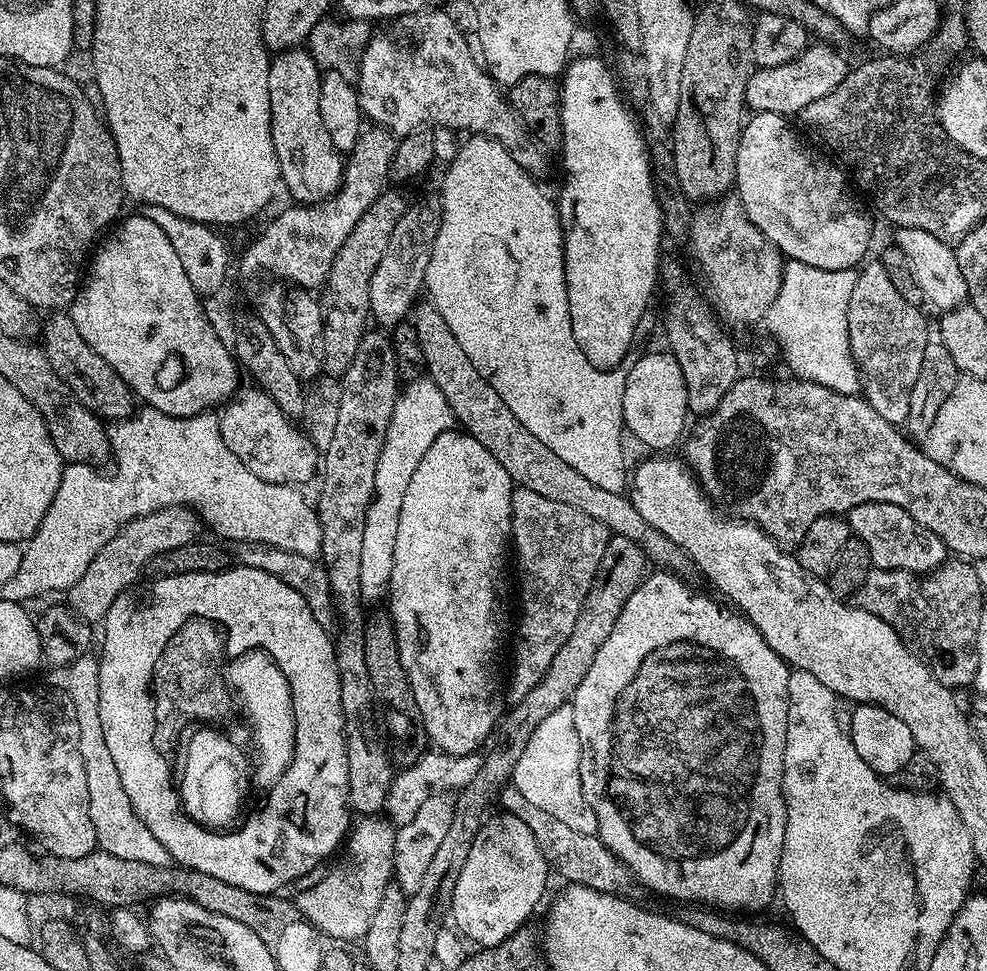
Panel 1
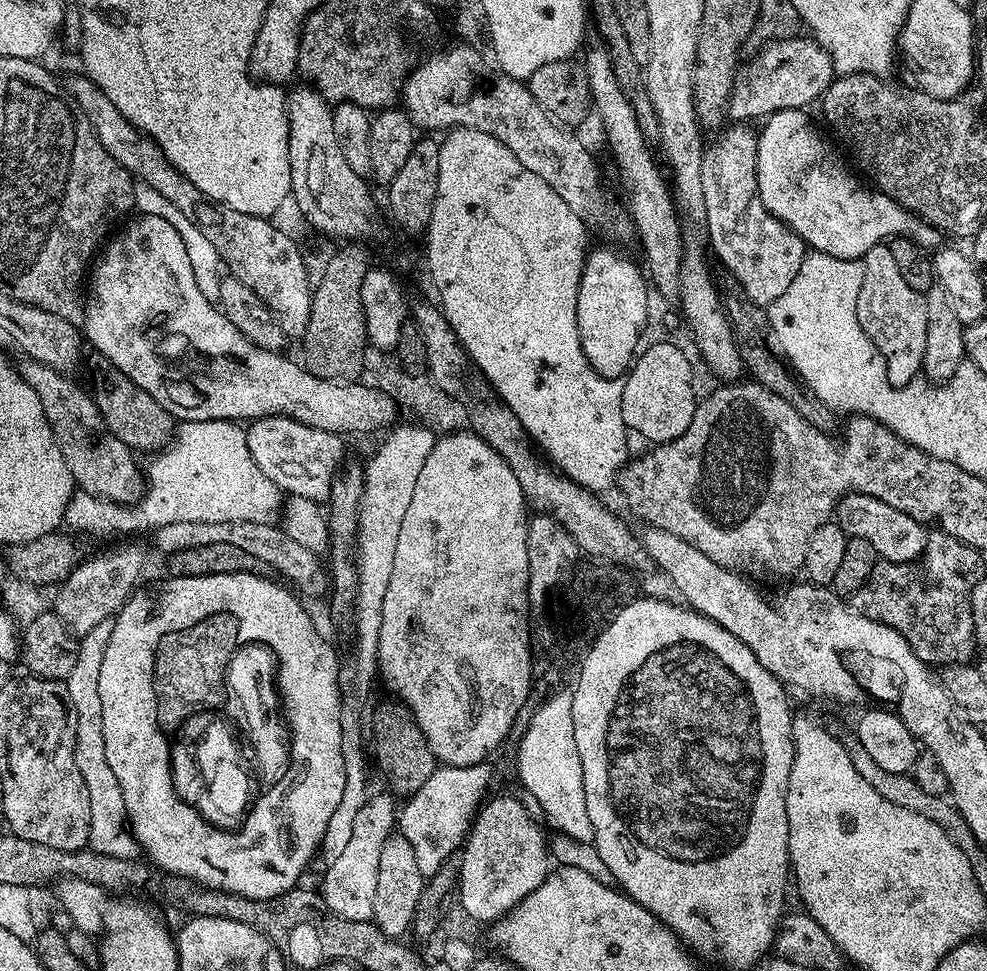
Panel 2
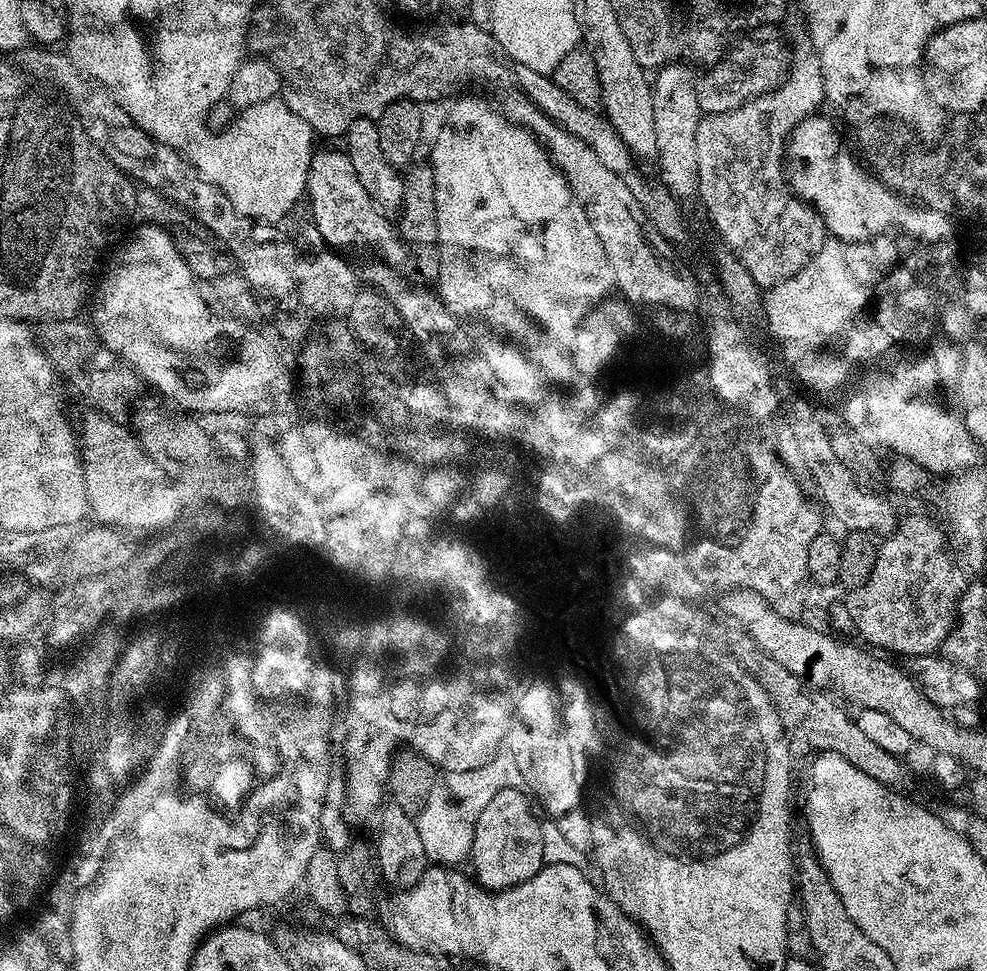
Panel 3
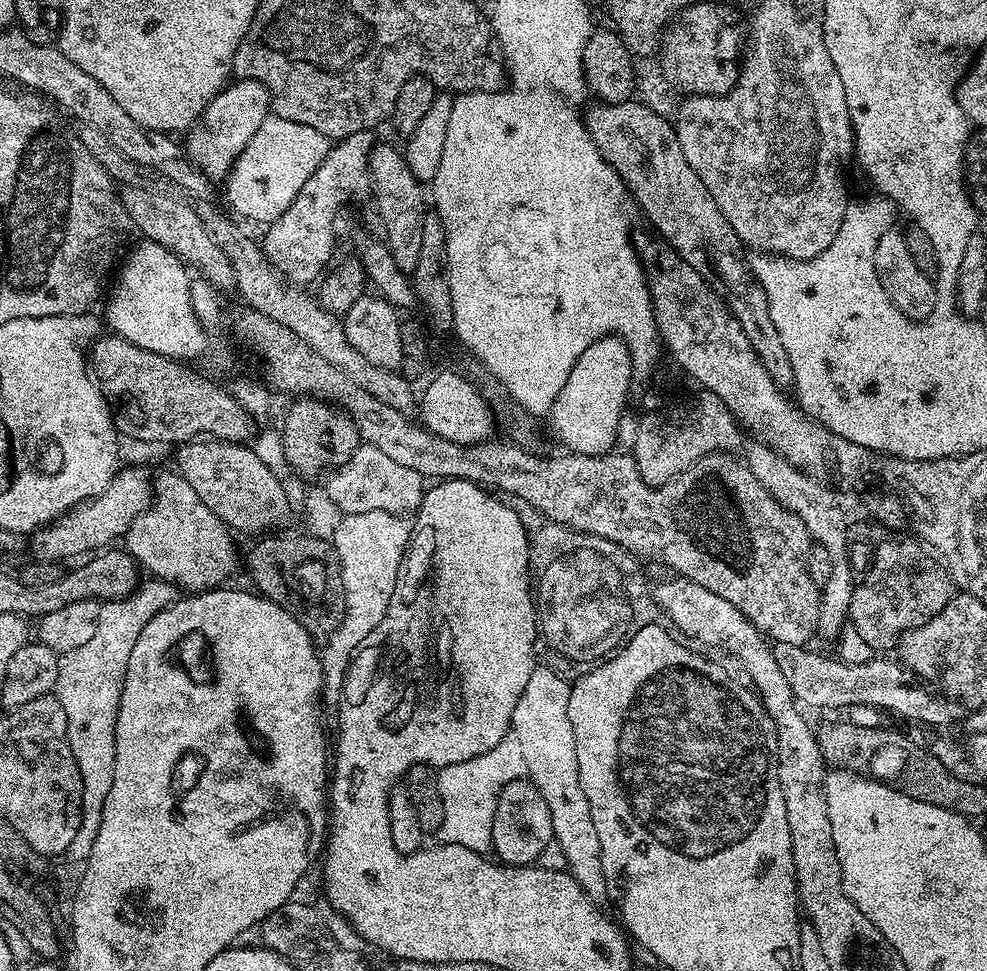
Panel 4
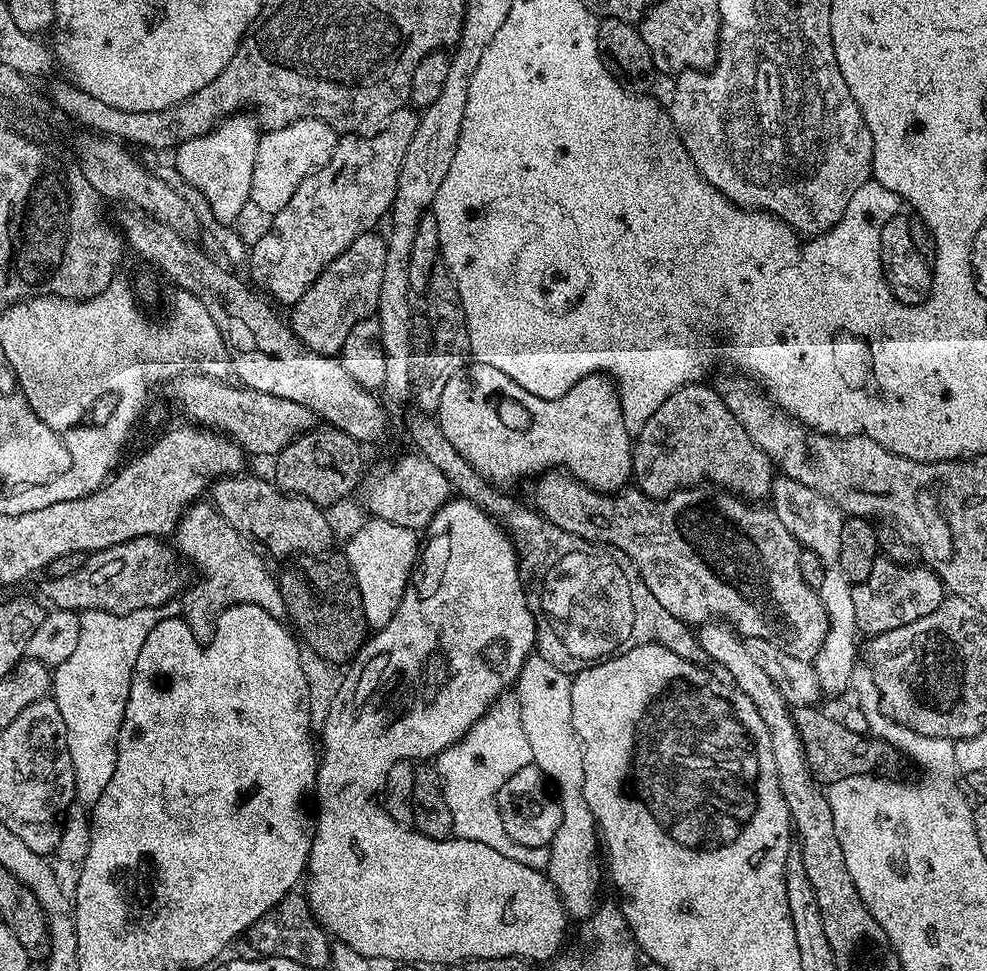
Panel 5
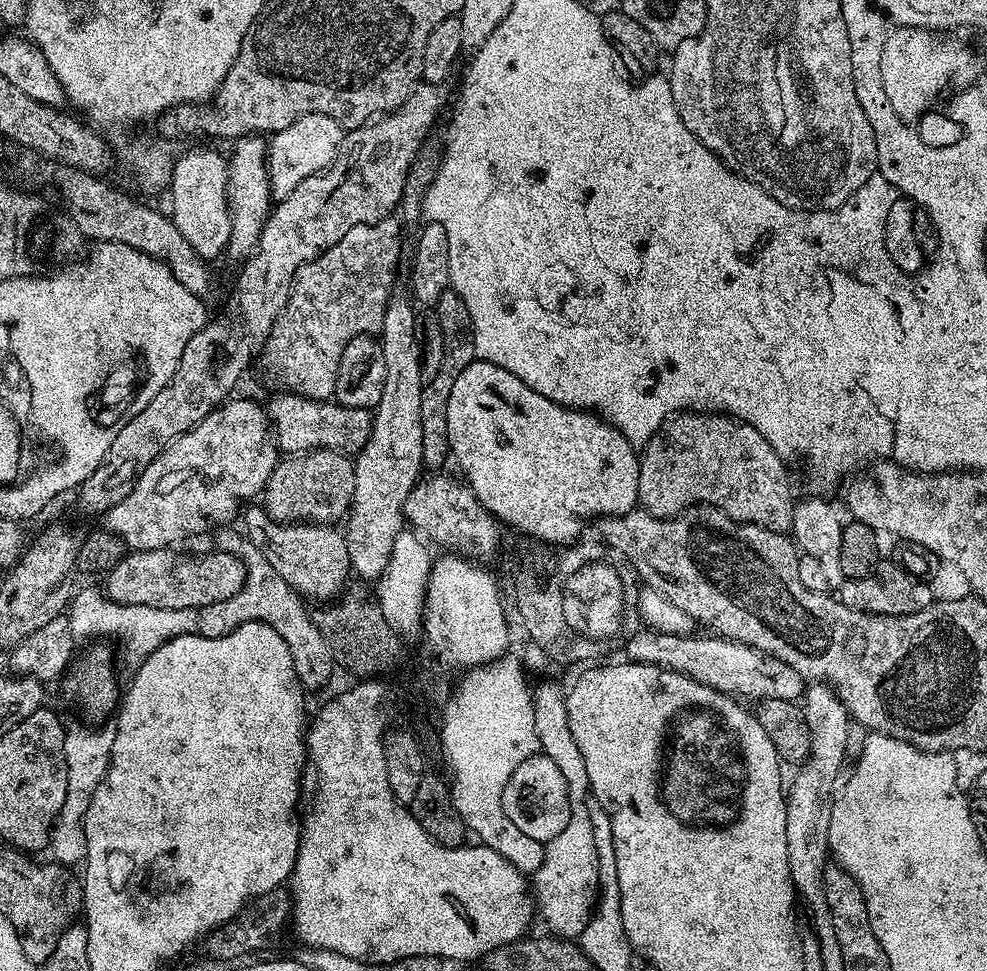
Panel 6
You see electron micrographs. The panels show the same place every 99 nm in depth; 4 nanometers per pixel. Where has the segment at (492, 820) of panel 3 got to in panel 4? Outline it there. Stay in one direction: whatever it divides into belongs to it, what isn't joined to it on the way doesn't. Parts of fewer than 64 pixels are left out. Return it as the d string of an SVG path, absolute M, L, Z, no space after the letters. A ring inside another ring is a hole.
M525 778L507 784L496 797L492 827L492 852L495 859L505 864L532 866L539 861L536 859L547 850L548 844L550 848L553 840L550 810L531 780Z

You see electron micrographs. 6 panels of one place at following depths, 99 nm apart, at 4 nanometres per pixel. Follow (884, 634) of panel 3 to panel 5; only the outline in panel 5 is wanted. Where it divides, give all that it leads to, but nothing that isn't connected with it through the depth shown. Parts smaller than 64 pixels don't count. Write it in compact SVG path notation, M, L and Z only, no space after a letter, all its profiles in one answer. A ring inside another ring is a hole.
M883 554L876 557L874 570L870 570L866 582L853 584L852 593L857 633L864 635L865 632L868 638L886 630L898 630L898 626L906 626L910 622L918 622L918 618L926 618L926 614L934 614L946 598L944 581L937 572L927 566L899 564Z

